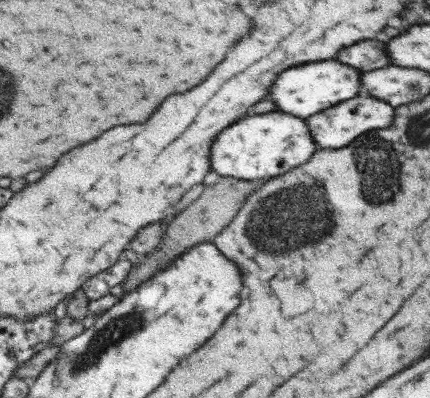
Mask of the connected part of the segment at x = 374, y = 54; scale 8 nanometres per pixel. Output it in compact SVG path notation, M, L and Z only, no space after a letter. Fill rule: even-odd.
M380 37L360 41L357 45L342 50L336 59L363 72L392 65L387 39Z

